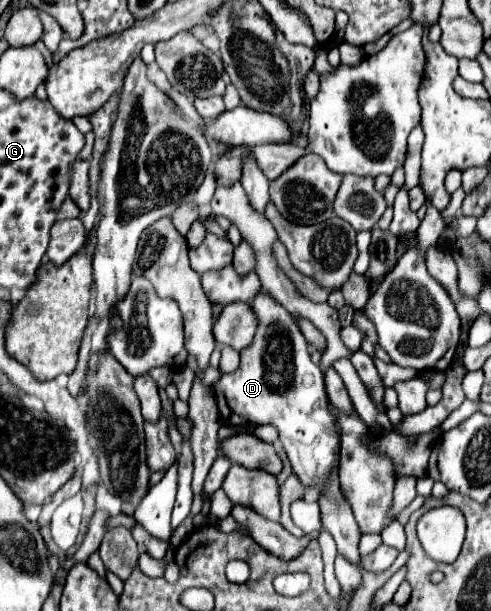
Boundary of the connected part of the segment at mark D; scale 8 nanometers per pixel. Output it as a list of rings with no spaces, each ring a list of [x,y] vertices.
[[[263,292],[255,296],[253,308],[259,316],[259,328],[251,348],[243,348],[241,366],[231,374],[223,374],[209,386],[209,392],[217,402],[223,424],[273,424],[293,474],[305,488],[323,494],[331,476],[339,474],[341,436],[335,426],[321,368],[311,362],[307,340],[293,316],[279,302]]]

